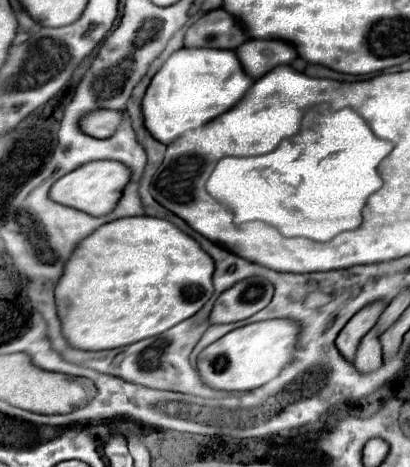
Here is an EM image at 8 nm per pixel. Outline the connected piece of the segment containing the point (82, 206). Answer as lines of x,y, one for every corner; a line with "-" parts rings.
96,160
96,162
88,162
76,170
72,170
70,174
62,176
60,180
56,180
50,188
50,198
58,204
88,212
92,216
104,216
108,214
116,202
122,196
122,188
128,184
130,180
130,170
114,160

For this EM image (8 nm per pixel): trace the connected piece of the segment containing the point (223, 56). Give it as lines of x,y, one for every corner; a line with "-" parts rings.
180,48
154,74
142,98
144,126
152,138
170,144
180,138
180,134
210,122
224,114
224,110
230,110
230,106
246,94
252,82
254,80
240,70
240,62
236,62
236,54
232,50

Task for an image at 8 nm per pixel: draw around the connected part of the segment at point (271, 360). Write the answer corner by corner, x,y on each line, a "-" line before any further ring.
266,320
228,332
200,352
198,372
202,382
214,390
226,392
248,392
270,382
292,360
296,330
300,330
300,326
292,320

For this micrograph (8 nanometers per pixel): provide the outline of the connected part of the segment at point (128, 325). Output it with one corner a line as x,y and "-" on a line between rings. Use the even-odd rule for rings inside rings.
130,216
108,222
76,246
56,282
54,300
62,324
62,336
78,350
110,350
158,336
194,316
208,302
212,296
212,270
212,258
200,250
200,244
168,220

